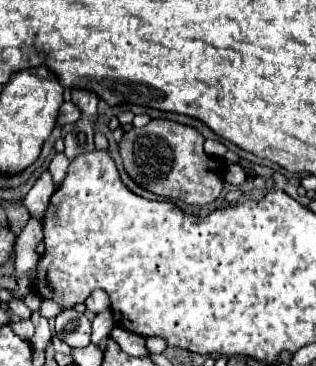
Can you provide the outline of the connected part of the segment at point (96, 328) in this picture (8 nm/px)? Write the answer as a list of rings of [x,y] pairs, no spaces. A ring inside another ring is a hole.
[[[111,310],[99,314],[92,322],[91,343],[97,345],[103,338],[106,338],[111,333],[114,326],[115,321]],[[105,320],[107,320],[107,324],[105,324]]]

